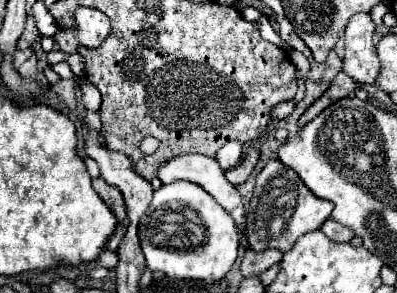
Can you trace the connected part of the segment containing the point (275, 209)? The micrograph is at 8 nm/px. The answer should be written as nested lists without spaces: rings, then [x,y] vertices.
[[[269,160],[265,168],[257,174],[253,198],[247,210],[247,242],[253,250],[277,248],[287,252],[295,240],[311,230],[317,230],[333,210],[333,202],[321,200],[305,188],[303,180],[291,168],[285,168],[279,160]]]

